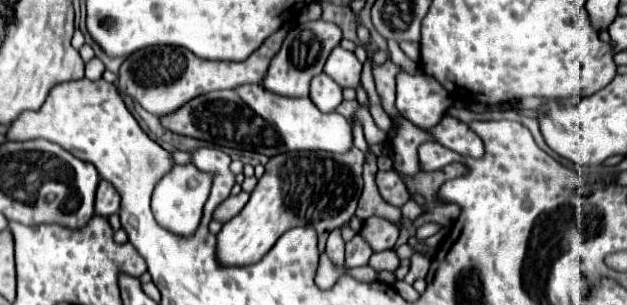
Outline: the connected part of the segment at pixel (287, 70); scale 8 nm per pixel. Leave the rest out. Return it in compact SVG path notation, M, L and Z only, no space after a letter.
M311 21L291 29L281 45L281 51L273 57L269 71L265 75L265 89L283 97L309 97L309 81L313 75L323 73L329 51L341 41L341 29L335 23Z

